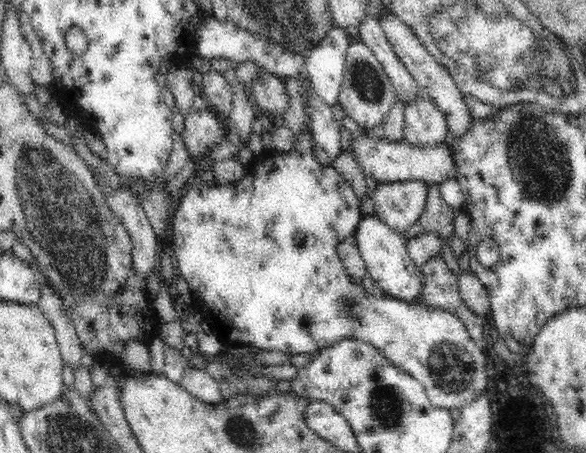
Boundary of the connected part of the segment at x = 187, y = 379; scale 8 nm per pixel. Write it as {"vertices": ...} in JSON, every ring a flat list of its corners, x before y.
{"vertices":[[187,368,179,383,192,397,208,404,225,401,220,393,219,381,202,369]]}

